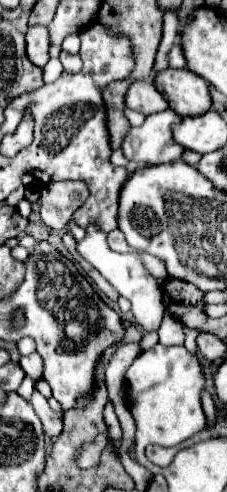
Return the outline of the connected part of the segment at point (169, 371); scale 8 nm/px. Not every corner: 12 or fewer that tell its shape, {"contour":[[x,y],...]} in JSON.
{"contour":[[185,346],[141,352],[125,374],[135,456],[205,428],[203,372]]}

